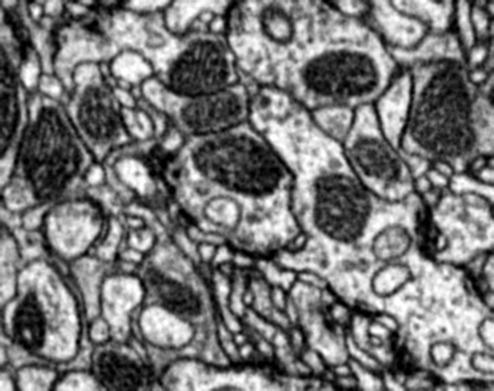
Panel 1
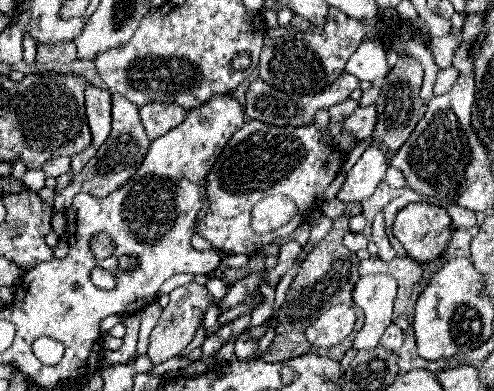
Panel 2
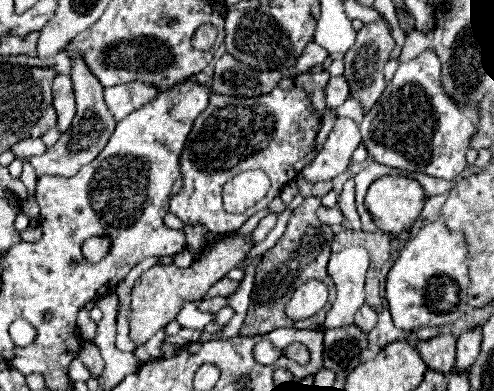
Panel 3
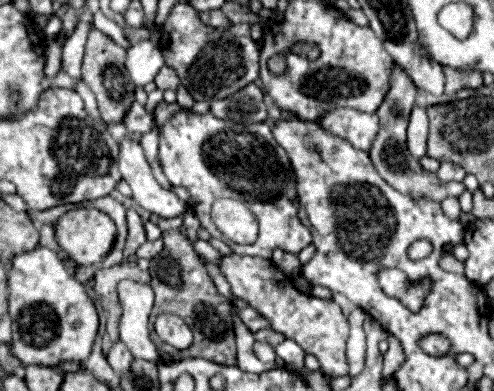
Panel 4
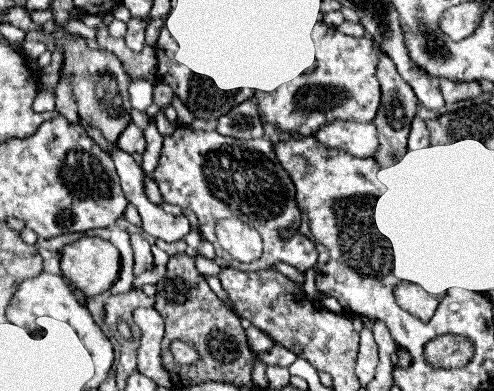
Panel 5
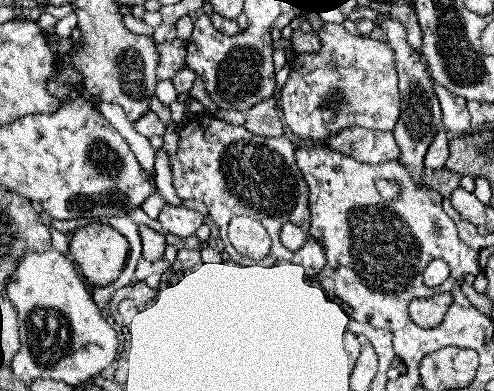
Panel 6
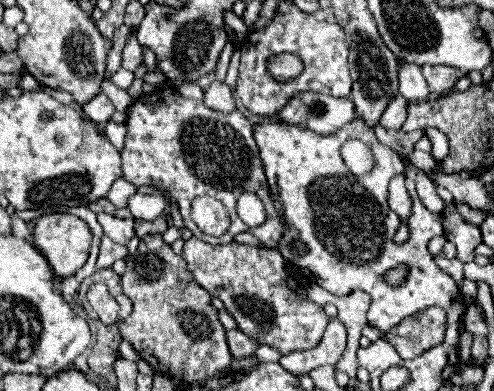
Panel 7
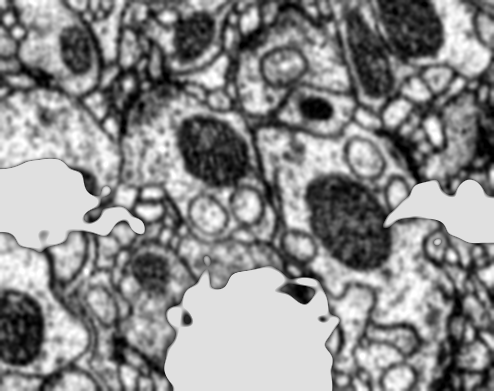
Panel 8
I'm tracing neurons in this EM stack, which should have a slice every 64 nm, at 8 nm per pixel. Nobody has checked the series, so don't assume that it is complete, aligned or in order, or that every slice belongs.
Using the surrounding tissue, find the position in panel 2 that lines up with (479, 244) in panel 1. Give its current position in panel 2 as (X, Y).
(14, 244)

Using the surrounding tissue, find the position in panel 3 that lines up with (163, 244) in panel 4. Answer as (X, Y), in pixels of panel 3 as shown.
(319, 214)

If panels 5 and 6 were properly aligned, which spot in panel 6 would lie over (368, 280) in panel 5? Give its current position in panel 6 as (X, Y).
(376, 289)

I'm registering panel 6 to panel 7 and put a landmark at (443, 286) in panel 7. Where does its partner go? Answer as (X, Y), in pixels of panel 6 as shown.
(474, 324)

